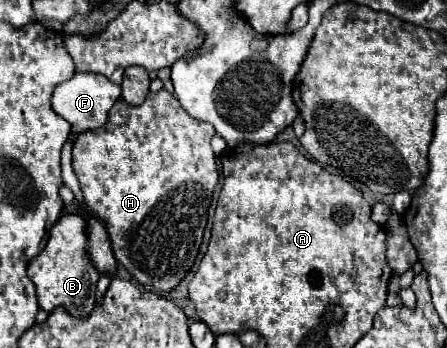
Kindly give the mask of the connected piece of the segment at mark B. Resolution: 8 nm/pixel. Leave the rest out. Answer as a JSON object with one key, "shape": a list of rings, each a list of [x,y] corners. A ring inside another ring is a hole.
{"shape":[[[62,213],[58,225],[52,227],[50,239],[44,247],[44,251],[34,257],[28,265],[28,277],[36,285],[38,293],[38,305],[46,313],[52,313],[56,307],[64,307],[72,317],[76,319],[86,319],[90,317],[94,309],[94,293],[96,293],[96,283],[98,283],[98,271],[86,259],[86,223],[78,215],[68,215]]]}

